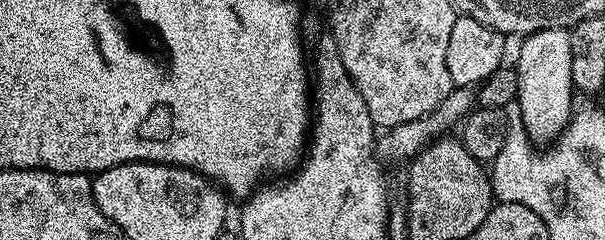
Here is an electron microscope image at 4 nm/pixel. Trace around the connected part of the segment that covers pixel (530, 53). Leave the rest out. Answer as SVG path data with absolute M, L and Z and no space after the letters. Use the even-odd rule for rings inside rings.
M563 27L542 29L533 35L523 36L520 52L516 55L514 66L520 79L516 102L520 105L520 116L524 129L533 140L555 140L556 136L568 126L574 115L572 107L572 74L570 73L570 34Z

